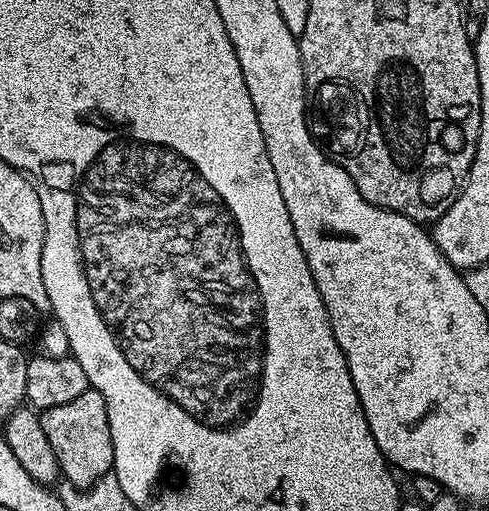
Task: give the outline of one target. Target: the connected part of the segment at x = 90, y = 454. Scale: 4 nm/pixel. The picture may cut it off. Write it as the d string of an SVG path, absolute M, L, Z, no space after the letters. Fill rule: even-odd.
M90 389L79 393L75 401L67 401L67 405L55 405L40 412L40 416L43 433L47 433L51 449L55 449L62 476L72 487L90 487L96 479L112 472L111 425L107 421L107 405L98 391Z

